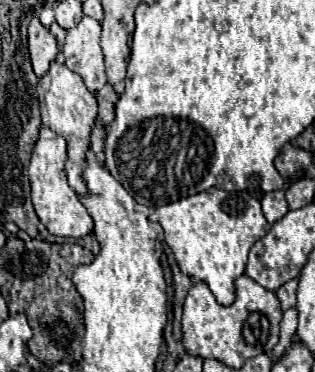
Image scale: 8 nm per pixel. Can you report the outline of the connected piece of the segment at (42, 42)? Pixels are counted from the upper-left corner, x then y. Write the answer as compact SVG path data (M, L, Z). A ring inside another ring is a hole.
M32 18L28 26L28 50L30 50L30 60L36 76L48 72L50 62L58 54L58 44L54 34L46 26L42 26L38 18Z

